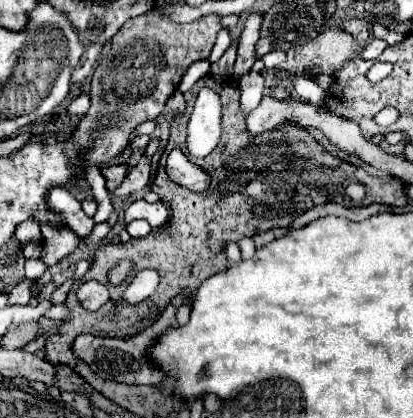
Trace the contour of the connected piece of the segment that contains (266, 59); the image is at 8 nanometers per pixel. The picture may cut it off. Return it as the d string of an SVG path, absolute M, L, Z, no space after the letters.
M273 50L263 56L262 61L267 69L279 67L286 59L286 52L282 50Z

